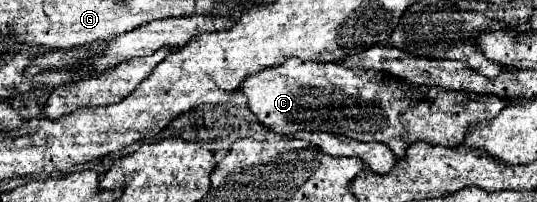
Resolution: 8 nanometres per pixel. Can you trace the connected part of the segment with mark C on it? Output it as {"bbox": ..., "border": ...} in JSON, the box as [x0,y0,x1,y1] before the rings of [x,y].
{"bbox":[240,58,506,158],"border":[[[290,58],[286,66],[272,66],[264,68],[254,76],[248,76],[240,84],[240,92],[248,100],[248,108],[258,118],[258,122],[276,134],[292,136],[300,130],[308,132],[330,132],[338,136],[350,136],[352,140],[360,142],[382,142],[386,144],[398,158],[406,156],[406,150],[422,140],[426,144],[442,144],[448,148],[456,148],[464,142],[466,134],[478,126],[478,122],[490,122],[496,114],[506,106],[504,100],[494,96],[480,96],[480,94],[466,94],[466,92],[446,92],[442,88],[420,88],[426,90],[426,100],[418,102],[412,94],[418,90],[404,88],[394,78],[384,76],[382,72],[374,70],[350,70],[344,68],[340,62],[302,62],[298,58]]]}

